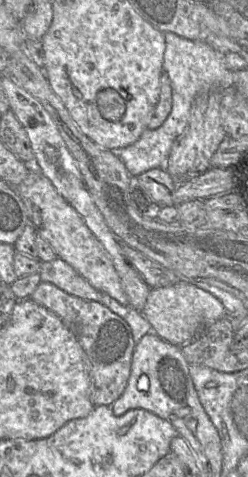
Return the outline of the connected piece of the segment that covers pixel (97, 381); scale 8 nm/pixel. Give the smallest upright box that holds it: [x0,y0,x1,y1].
[29,282,136,406]

